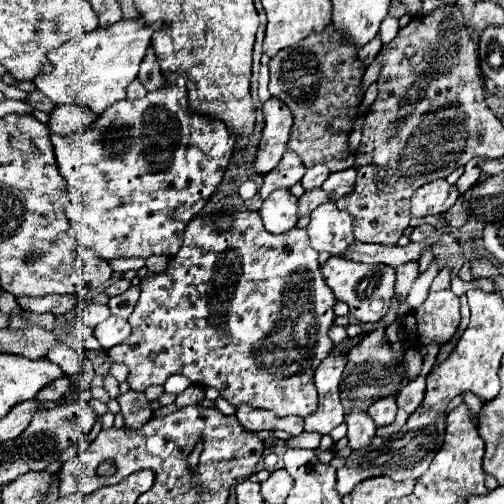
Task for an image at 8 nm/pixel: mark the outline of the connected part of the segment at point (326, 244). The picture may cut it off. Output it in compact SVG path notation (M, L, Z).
M332 201L312 211L310 219L308 235L316 251L344 255L356 243L354 217L348 211L340 211Z

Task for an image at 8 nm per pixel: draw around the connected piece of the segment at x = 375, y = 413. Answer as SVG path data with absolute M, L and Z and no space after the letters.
M394 395L392 397L382 397L368 407L368 413L372 415L372 419L376 421L378 427L392 423L394 417L396 417L396 411L398 411L398 407L396 407L396 397Z

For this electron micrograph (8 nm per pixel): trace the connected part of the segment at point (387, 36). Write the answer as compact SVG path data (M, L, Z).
M386 15L384 23L380 25L380 37L382 37L382 43L384 43L384 45L386 45L386 43L390 43L390 41L396 37L398 29L400 29L398 19L396 19L396 17L392 17L392 15Z

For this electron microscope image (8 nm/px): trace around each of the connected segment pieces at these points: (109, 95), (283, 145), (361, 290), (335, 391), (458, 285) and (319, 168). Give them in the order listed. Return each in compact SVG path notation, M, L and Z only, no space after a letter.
M120 19L110 27L96 29L82 37L74 37L66 41L60 49L48 53L54 71L50 75L36 77L36 89L50 97L56 105L80 103L100 115L116 101L126 99L126 87L138 77L138 67L146 55L152 33L162 27L164 23L160 21L146 25L136 19Z
M268 99L262 105L264 111L264 129L258 143L258 151L254 155L254 173L266 175L270 173L288 151L292 113L278 99Z
M330 257L322 265L322 277L326 285L334 291L338 301L344 301L350 307L350 315L362 323L378 323L390 309L394 297L394 283L396 271L384 265L366 265L356 263L344 257Z
M352 339L338 343L330 351L330 355L318 365L314 383L318 387L320 407L316 415L304 419L304 431L316 431L320 435L326 435L334 427L344 423L344 407L340 403L340 379L348 363L348 351L358 343L360 341L352 341Z
M454 277L454 279L452 279L452 291L460 297L460 295L466 295L466 291L468 291L468 289L482 287L482 285L484 285L484 281L488 281L488 279L480 279L480 281L472 283L472 281L462 281L460 277Z
M314 165L314 167L310 167L310 169L306 171L306 175L302 177L302 185L304 185L306 191L318 189L318 187L322 187L322 183L328 179L328 175L330 175L330 169L328 169L326 165Z

